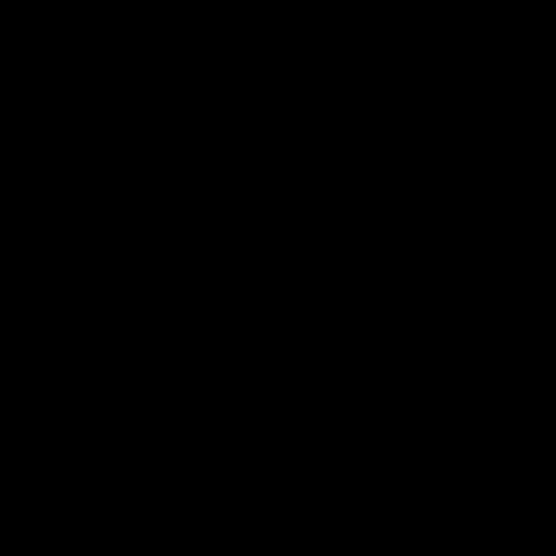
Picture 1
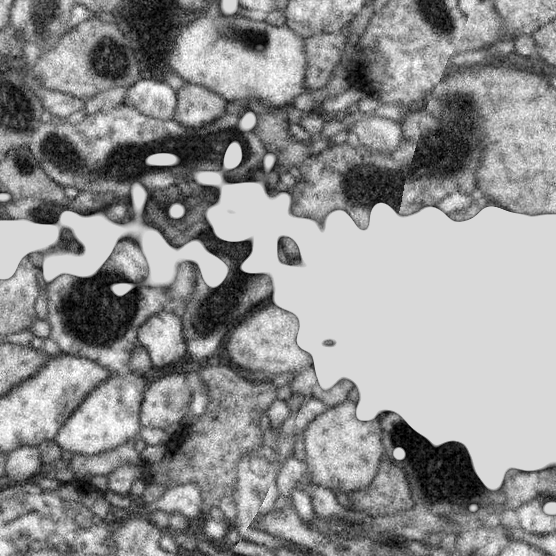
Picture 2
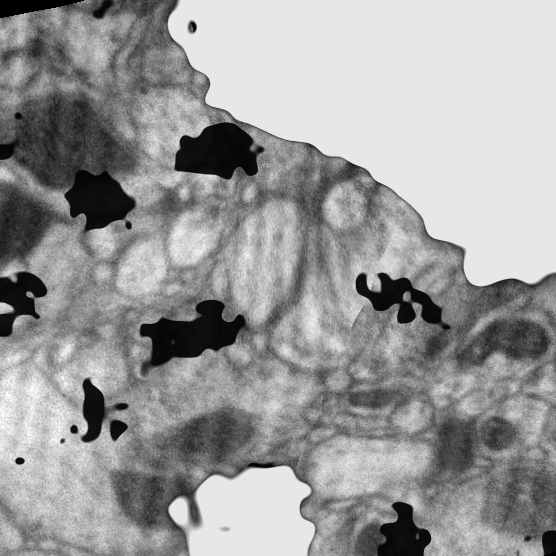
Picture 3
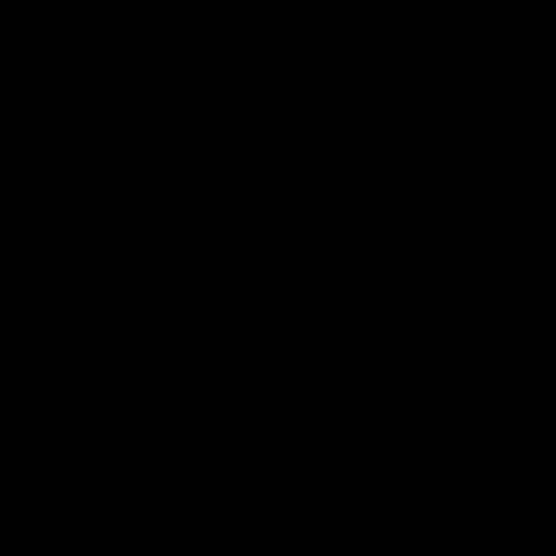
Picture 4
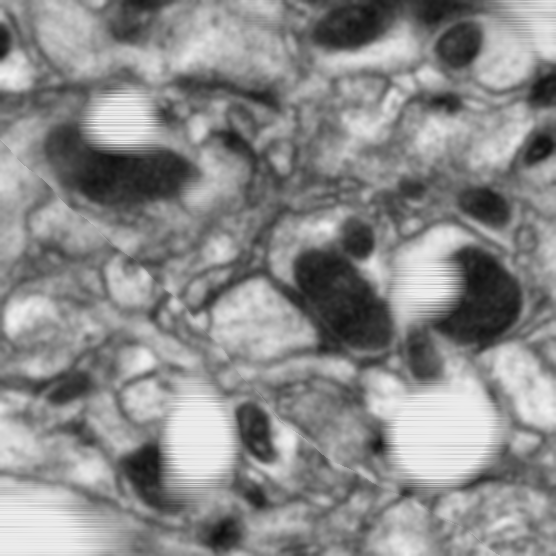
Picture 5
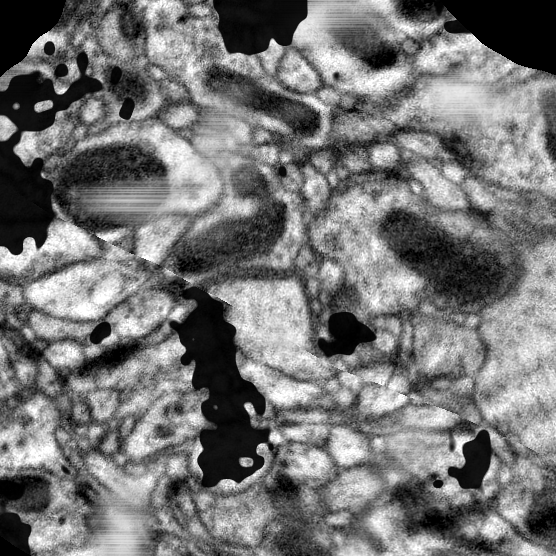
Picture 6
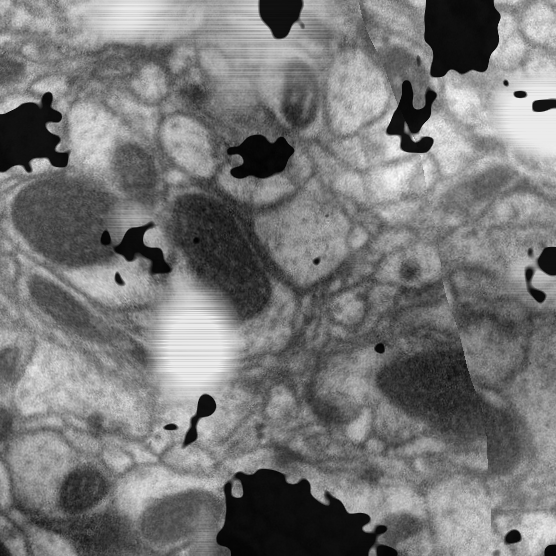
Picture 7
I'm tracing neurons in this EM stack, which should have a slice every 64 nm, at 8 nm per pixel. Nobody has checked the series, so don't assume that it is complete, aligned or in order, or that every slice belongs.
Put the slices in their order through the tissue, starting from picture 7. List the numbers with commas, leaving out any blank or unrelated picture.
7, 5, 6, 2, 3

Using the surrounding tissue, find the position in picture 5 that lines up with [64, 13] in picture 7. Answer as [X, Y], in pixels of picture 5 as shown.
[521, 517]

